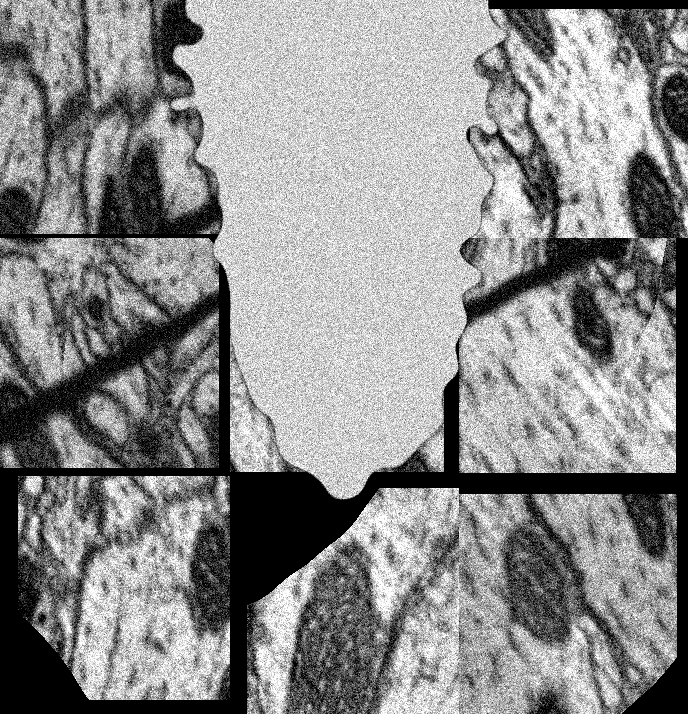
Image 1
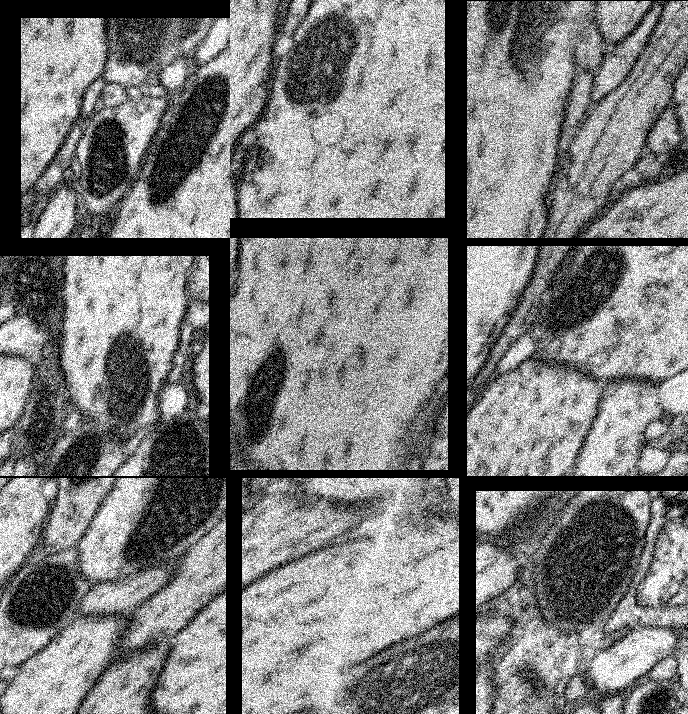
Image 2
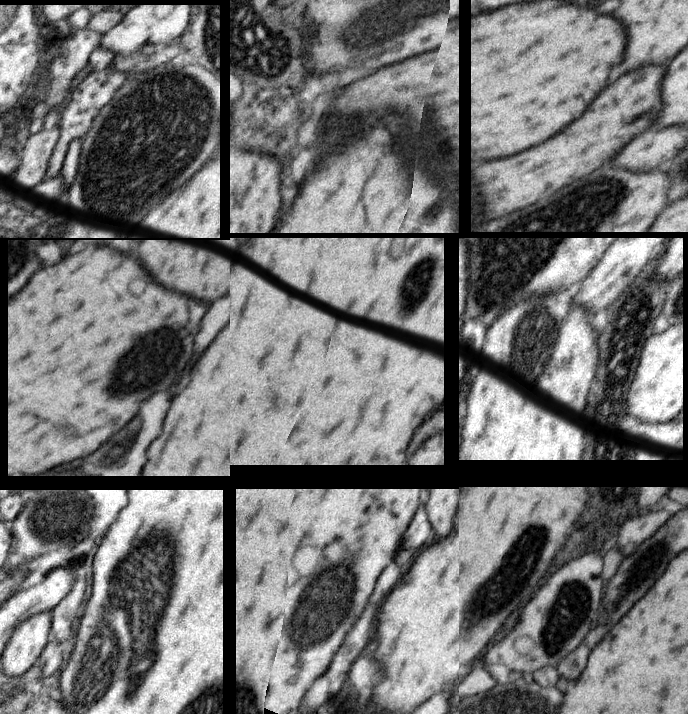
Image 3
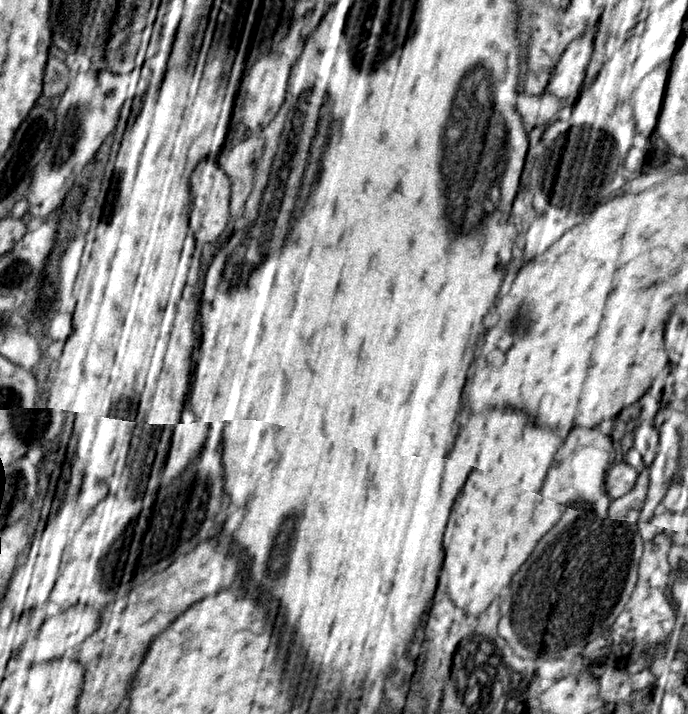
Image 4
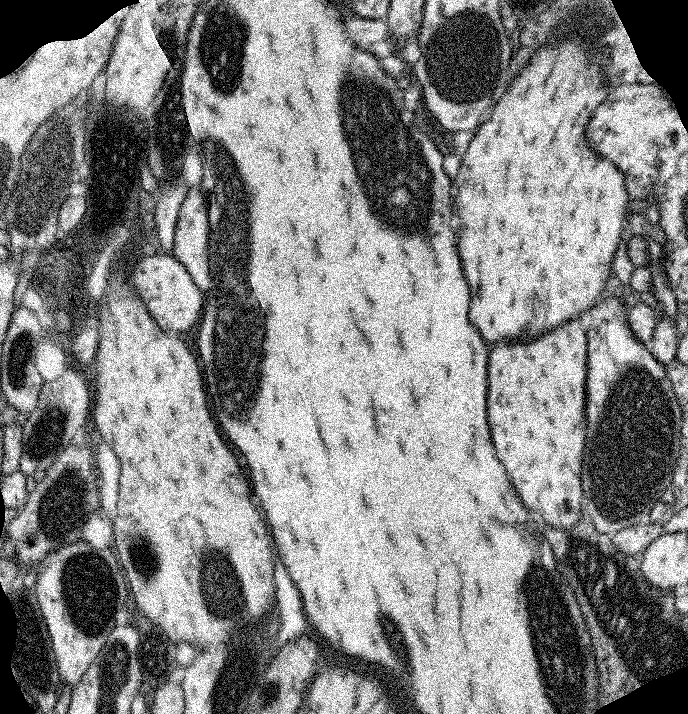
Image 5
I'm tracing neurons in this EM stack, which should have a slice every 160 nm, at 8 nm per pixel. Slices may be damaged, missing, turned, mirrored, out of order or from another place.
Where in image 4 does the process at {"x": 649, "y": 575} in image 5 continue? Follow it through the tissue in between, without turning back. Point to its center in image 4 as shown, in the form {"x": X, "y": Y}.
{"x": 568, "y": 701}

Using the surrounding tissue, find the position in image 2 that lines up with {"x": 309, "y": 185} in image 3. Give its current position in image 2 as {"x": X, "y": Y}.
{"x": 421, "y": 530}

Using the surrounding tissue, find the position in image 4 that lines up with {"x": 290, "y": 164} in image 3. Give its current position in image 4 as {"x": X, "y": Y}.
{"x": 442, "y": 562}

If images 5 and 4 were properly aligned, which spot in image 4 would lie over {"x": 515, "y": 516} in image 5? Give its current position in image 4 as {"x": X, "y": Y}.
{"x": 434, "y": 603}

